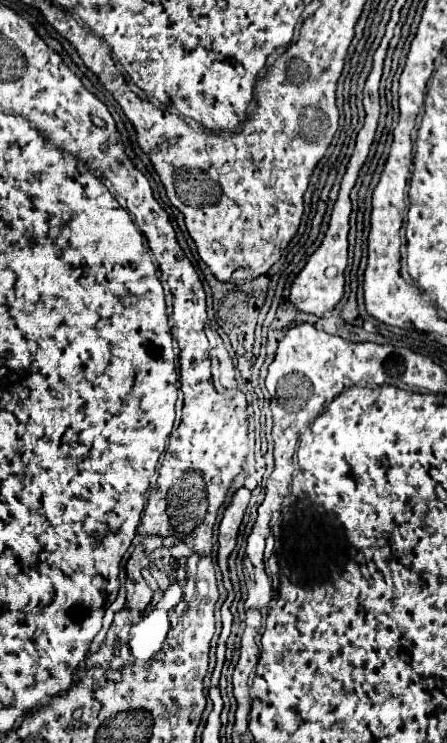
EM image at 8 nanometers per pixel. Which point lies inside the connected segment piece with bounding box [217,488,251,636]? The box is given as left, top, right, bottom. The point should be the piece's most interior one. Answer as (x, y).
(229, 528)

